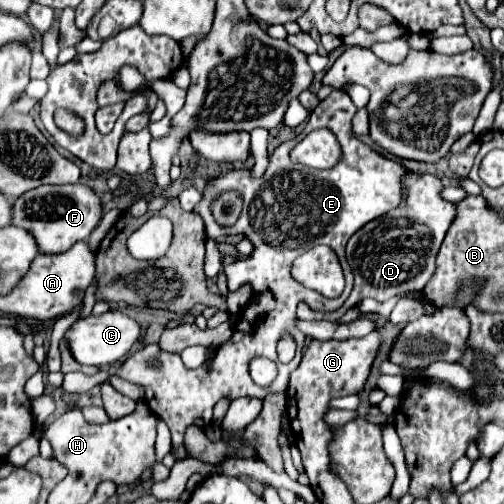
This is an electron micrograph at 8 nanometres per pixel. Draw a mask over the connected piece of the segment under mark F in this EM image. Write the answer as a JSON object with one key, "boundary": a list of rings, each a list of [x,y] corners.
{"boundary":[[[41,185],[13,199],[11,225],[23,227],[37,241],[39,253],[63,253],[77,241],[85,241],[101,221],[101,201],[89,187],[73,185]]]}

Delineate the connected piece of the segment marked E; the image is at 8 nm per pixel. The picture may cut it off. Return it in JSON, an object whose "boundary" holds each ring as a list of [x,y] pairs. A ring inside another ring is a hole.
{"boundary":[[[333,91],[329,97],[317,103],[313,109],[305,129],[295,135],[293,139],[281,143],[273,155],[269,155],[269,167],[265,175],[259,179],[251,179],[249,169],[221,169],[205,187],[201,201],[195,205],[195,213],[201,215],[205,221],[207,237],[221,237],[221,235],[243,235],[253,243],[253,253],[229,265],[225,271],[227,275],[227,289],[229,293],[237,291],[241,285],[251,287],[251,299],[247,307],[241,311],[233,327],[233,337],[215,349],[215,357],[209,365],[201,365],[197,369],[187,369],[177,353],[161,351],[157,343],[145,345],[143,349],[131,353],[115,371],[117,377],[137,383],[145,389],[145,399],[151,411],[163,419],[173,437],[173,457],[175,461],[183,461],[187,457],[187,449],[183,443],[185,429],[195,425],[199,429],[207,429],[213,421],[213,407],[219,399],[237,399],[237,397],[265,397],[271,391],[285,389],[289,381],[289,373],[299,365],[305,348],[305,334],[295,326],[295,309],[301,301],[309,303],[315,311],[335,311],[339,309],[345,299],[349,297],[354,285],[351,266],[345,256],[347,239],[361,229],[365,223],[373,221],[375,217],[385,215],[389,209],[395,209],[401,203],[401,173],[407,169],[383,155],[375,153],[369,145],[361,143],[353,137],[351,119],[357,113],[357,107],[349,99],[345,91]],[[315,129],[329,129],[339,145],[343,147],[343,159],[331,169],[311,169],[311,167],[285,167],[285,153],[289,153],[307,133]],[[225,187],[237,187],[243,193],[245,205],[239,221],[235,227],[219,227],[213,221],[209,205],[217,193]],[[313,245],[329,245],[339,255],[339,261],[344,271],[345,287],[343,295],[337,299],[321,297],[321,293],[313,293],[307,287],[297,285],[293,281],[289,269],[293,259],[313,247]],[[281,331],[289,331],[297,341],[297,355],[291,363],[279,363],[275,345],[279,341]],[[151,357],[159,357],[161,367],[153,369],[147,361]],[[253,357],[269,357],[277,363],[279,375],[269,387],[259,387],[249,377],[249,361]],[[201,421],[201,423],[199,423]]]}

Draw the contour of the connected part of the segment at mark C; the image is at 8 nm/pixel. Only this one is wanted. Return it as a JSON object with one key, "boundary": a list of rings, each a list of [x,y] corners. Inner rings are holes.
{"boundary":[[[107,311],[103,315],[89,315],[83,319],[77,319],[67,331],[65,331],[65,343],[73,355],[73,359],[81,365],[95,365],[95,367],[107,367],[111,363],[117,363],[127,355],[127,351],[133,347],[133,343],[139,339],[141,327],[137,321],[129,319],[127,315],[119,311]]]}

